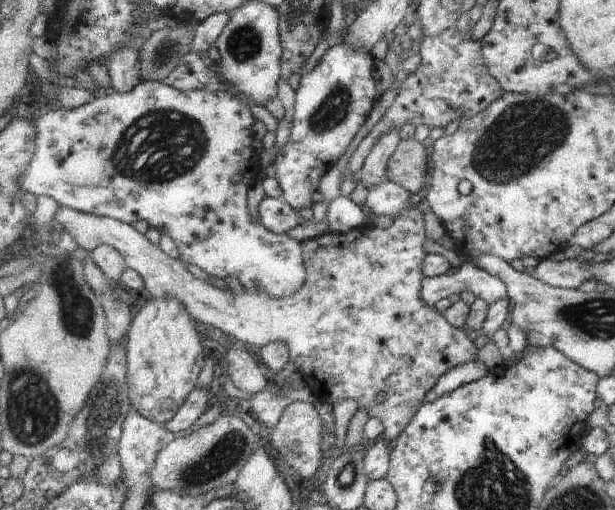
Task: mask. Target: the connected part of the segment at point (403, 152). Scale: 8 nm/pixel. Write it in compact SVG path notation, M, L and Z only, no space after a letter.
M404 138L388 162L389 181L404 186L412 195L424 190L428 181L428 152L415 138Z

